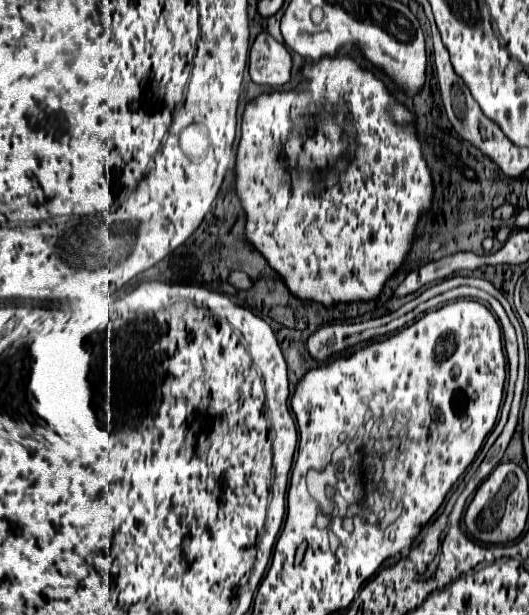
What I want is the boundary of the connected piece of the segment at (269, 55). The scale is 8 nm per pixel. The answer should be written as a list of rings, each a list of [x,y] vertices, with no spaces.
[[[268,32],[256,36],[250,48],[250,76],[254,84],[280,88],[290,82],[292,56],[284,44],[276,42]]]

